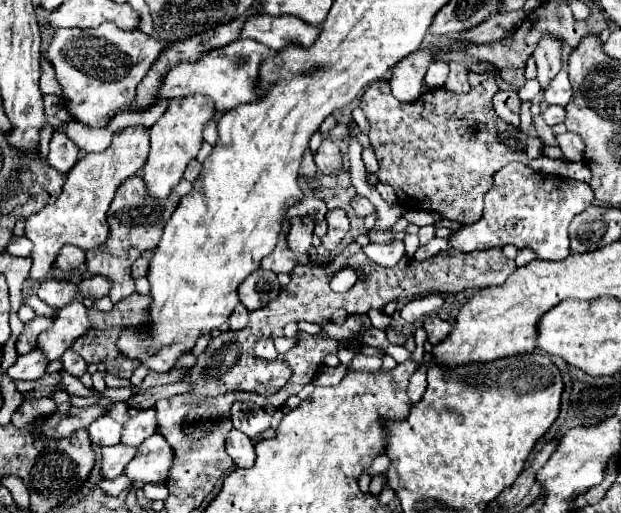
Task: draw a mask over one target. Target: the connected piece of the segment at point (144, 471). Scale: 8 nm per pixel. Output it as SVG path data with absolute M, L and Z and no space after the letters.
M154 434L146 438L146 442L138 448L136 456L132 458L124 474L128 474L132 482L144 482L144 484L164 482L172 466L172 460L174 456L168 442L160 434Z

